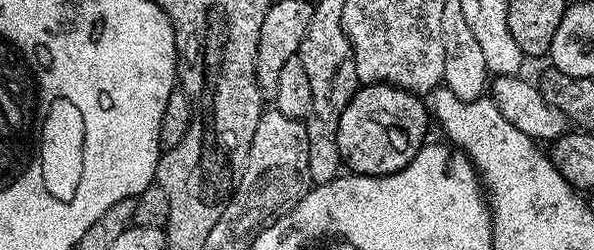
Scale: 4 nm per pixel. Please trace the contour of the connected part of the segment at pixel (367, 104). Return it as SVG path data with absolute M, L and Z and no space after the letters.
M388 83L361 86L342 109L336 130L340 158L352 173L391 173L400 171L425 146L430 111L421 96Z

